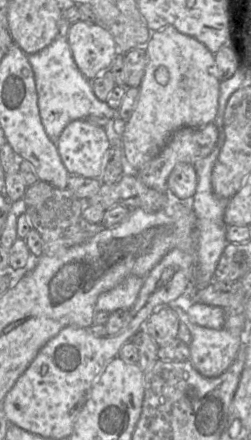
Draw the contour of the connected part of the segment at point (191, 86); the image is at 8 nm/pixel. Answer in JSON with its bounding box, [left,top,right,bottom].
[122,26,220,172]

